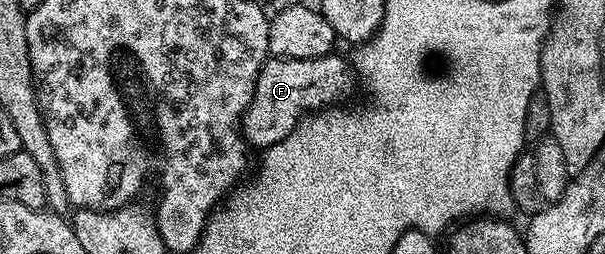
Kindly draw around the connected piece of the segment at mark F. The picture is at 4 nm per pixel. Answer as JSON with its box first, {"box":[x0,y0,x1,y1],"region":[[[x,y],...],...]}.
{"box":[240,53,348,149],"region":[[[338,53],[321,55],[319,59],[280,59],[270,57],[258,68],[258,75],[254,79],[253,98],[246,106],[240,120],[240,134],[251,148],[265,149],[271,147],[276,141],[280,141],[286,134],[294,128],[303,113],[317,108],[319,105],[326,105],[330,99],[342,87],[342,82],[348,75],[348,67],[342,64],[342,59]]]}

